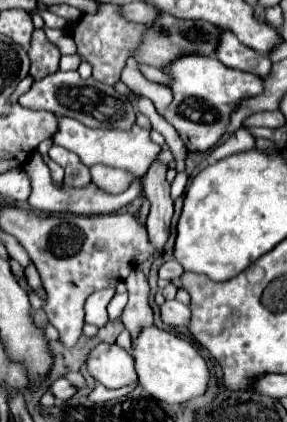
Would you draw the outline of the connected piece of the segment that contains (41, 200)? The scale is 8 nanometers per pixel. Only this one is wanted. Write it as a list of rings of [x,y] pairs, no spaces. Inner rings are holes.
[[[36,151],[36,153],[30,157],[30,161],[24,165],[24,171],[28,173],[30,185],[32,185],[32,193],[30,193],[30,197],[28,197],[30,209],[42,211],[42,213],[50,213],[50,215],[56,215],[56,213],[74,213],[74,215],[114,213],[114,211],[118,211],[118,209],[126,207],[128,203],[132,203],[132,201],[140,195],[140,191],[142,191],[142,183],[140,183],[140,181],[132,183],[132,185],[130,185],[124,193],[120,193],[120,195],[110,195],[110,193],[102,191],[100,187],[96,187],[94,183],[90,183],[90,185],[84,187],[84,189],[74,189],[74,187],[66,187],[66,185],[56,187],[56,185],[52,183],[50,169],[46,167],[46,163],[42,161],[42,157],[40,157],[38,151]]]

